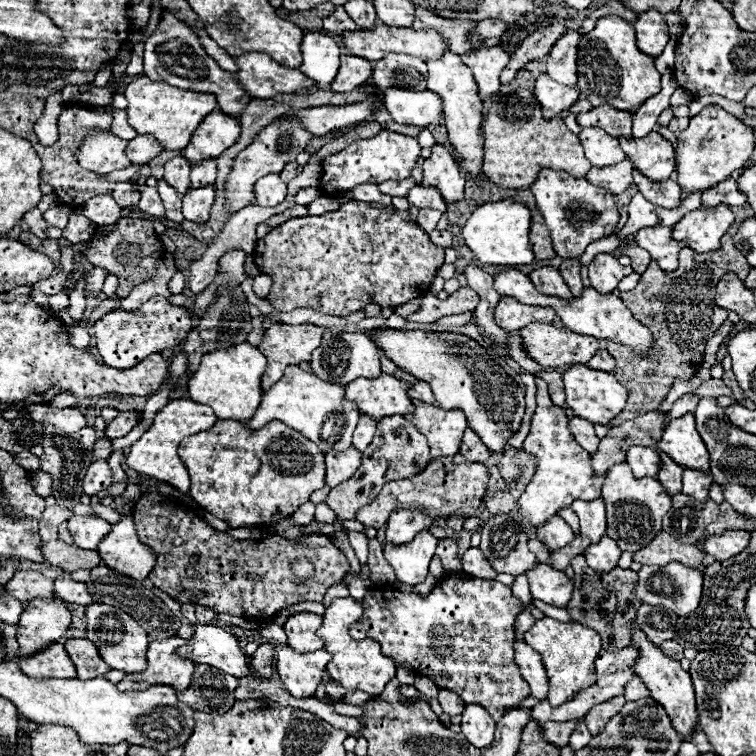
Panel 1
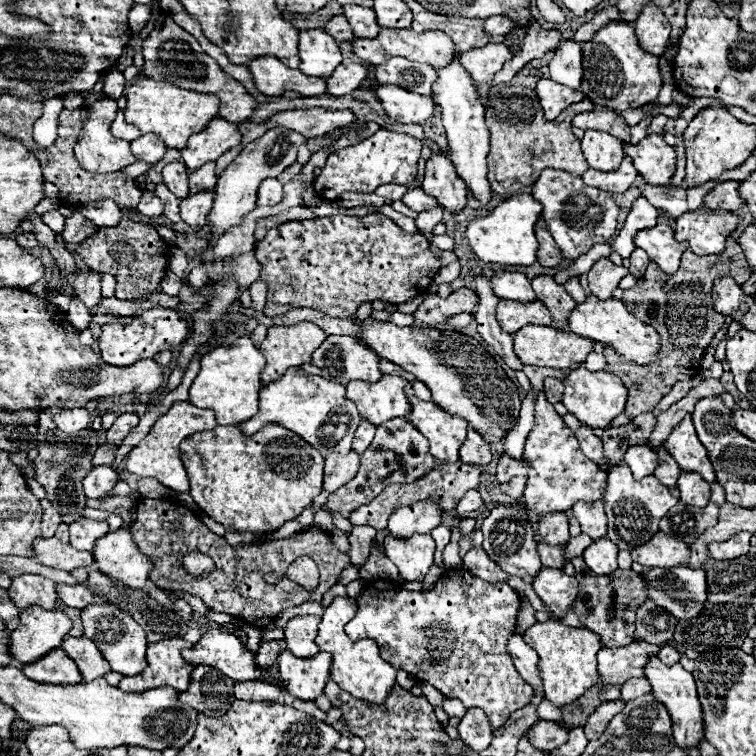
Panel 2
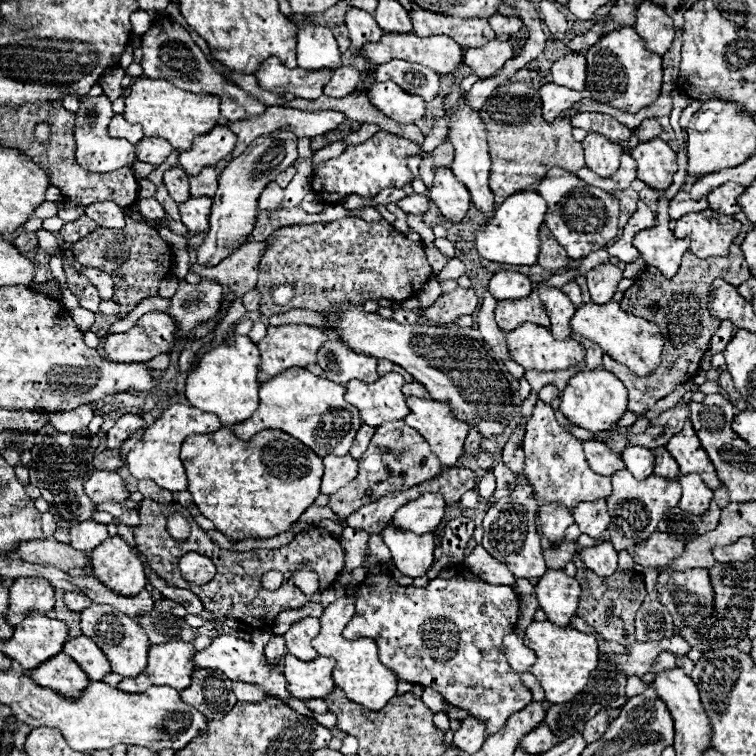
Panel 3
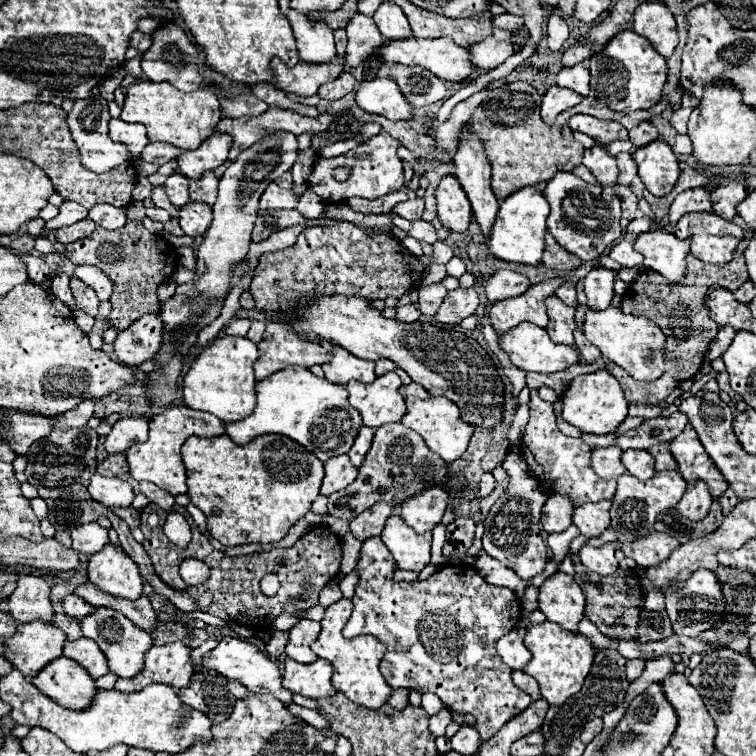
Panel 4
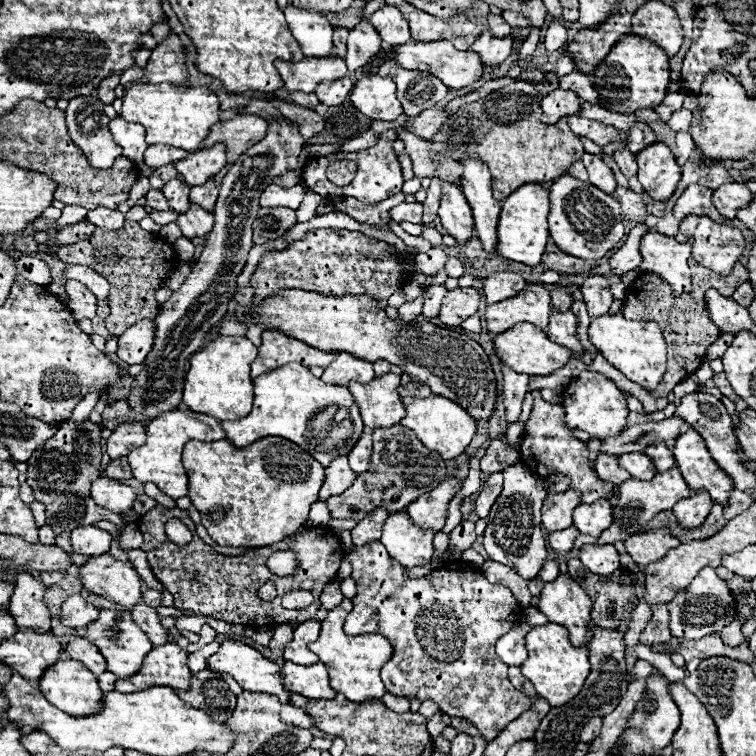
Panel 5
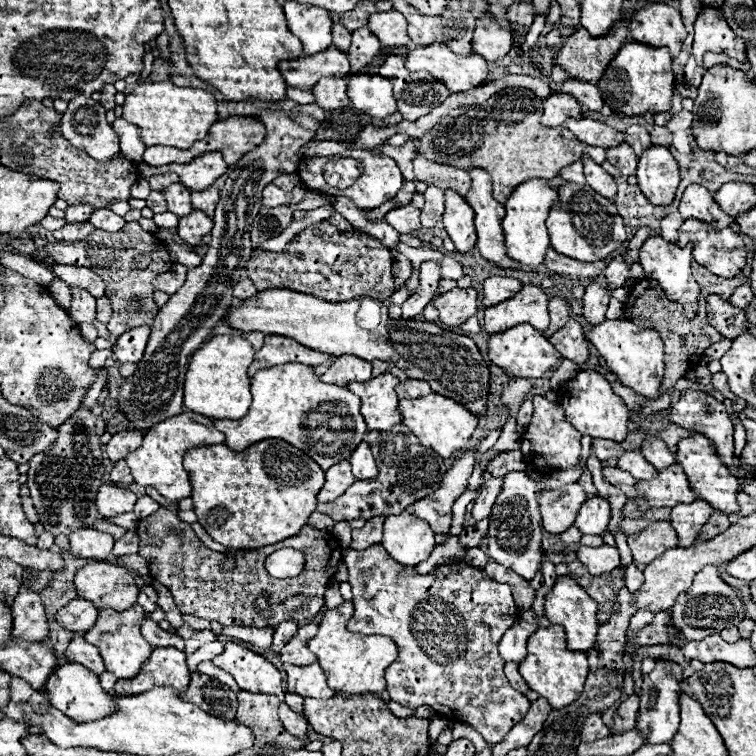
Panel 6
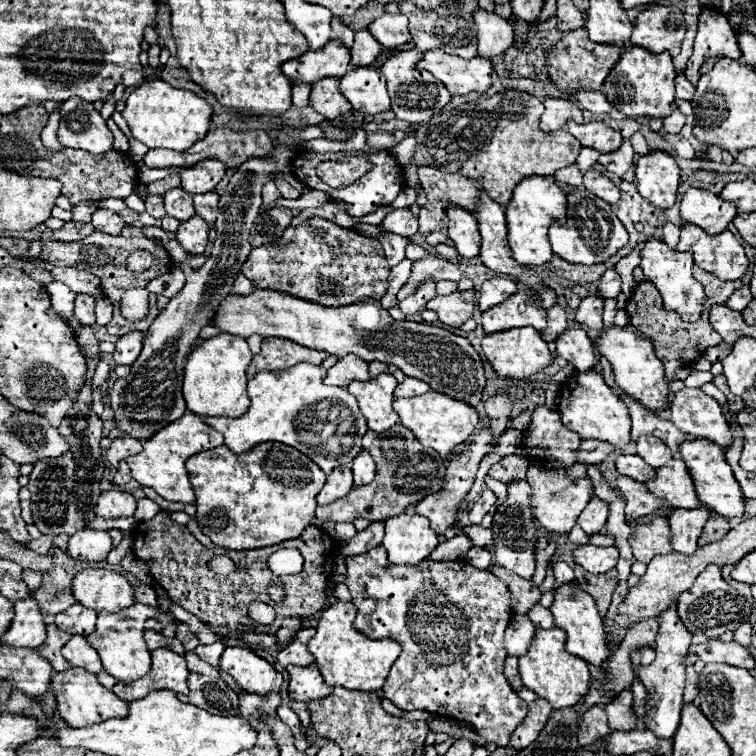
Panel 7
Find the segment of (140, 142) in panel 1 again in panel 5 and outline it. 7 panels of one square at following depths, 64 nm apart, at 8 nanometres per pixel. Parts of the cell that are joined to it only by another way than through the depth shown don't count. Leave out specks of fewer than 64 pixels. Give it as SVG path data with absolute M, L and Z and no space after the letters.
M150 144L144 152L144 162L148 166L154 166L154 168L160 168L160 166L166 166L166 164L172 164L172 162L178 162L182 158L186 158L188 152L182 150L182 148L174 148L174 146L164 146L164 144Z

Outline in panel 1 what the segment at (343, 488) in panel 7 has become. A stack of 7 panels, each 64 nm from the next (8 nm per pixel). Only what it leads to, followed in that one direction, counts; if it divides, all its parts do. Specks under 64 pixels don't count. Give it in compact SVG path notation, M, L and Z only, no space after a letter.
M348 448L344 452L328 452L326 454L326 484L330 488L340 482L352 478L352 474L360 466L360 452L356 448Z

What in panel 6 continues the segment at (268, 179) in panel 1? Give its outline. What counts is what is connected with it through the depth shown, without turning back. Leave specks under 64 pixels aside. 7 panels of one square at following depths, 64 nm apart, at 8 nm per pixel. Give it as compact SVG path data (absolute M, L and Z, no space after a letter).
M268 184L264 188L264 194L262 194L262 204L268 206L268 208L297 204L304 198L306 191L304 187L296 186L292 192L284 192L282 188L278 188L274 184Z

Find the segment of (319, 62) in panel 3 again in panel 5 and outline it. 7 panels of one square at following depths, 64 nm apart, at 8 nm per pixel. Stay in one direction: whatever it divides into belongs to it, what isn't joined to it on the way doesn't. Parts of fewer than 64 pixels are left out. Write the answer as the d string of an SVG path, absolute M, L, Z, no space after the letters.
M288 4L284 10L288 26L294 34L294 38L300 44L300 50L306 58L326 58L332 56L334 44L332 44L332 30L334 26L314 10L300 10Z

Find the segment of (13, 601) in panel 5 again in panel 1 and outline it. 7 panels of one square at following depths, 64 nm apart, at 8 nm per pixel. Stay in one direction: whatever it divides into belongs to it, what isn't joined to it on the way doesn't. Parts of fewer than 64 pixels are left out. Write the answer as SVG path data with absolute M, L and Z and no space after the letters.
M18 570L12 580L8 580L6 590L24 604L34 598L50 600L54 596L54 580L38 570Z

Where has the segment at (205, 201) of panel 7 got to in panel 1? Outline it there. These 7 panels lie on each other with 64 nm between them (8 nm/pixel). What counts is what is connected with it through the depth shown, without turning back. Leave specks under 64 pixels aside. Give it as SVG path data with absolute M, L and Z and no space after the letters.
M202 160L202 164L190 166L190 182L192 188L200 188L204 184L214 184L216 182L216 160Z

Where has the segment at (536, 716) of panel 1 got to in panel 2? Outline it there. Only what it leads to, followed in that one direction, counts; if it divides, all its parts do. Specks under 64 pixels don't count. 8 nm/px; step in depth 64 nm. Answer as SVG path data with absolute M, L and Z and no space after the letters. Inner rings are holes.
M634 642L624 648L602 648L598 652L598 674L602 680L602 688L616 686L620 688L630 678L642 676L642 664L648 662L652 654L656 654L660 646L648 642ZM542 700L538 704L538 718L540 720L554 720L554 722L558 722L562 718L562 708L556 708L548 700Z

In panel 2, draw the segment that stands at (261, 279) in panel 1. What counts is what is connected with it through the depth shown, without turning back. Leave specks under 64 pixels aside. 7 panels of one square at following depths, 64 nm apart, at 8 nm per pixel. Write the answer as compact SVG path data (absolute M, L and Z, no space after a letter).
M256 280L256 282L250 286L252 308L254 308L256 312L262 312L264 302L266 302L266 292L268 292L268 288L266 288L266 282L262 282L262 280Z

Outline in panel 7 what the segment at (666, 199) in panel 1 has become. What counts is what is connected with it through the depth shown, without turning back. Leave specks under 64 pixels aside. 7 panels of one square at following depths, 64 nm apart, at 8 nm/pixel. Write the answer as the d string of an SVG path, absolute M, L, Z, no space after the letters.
M688 188L680 202L680 216L684 222L696 224L708 234L718 234L726 230L728 224L736 218L736 208L712 192Z

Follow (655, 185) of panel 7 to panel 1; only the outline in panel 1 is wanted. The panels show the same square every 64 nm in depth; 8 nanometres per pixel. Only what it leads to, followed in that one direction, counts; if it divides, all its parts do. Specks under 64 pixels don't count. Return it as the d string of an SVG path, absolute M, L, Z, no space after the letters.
M650 132L644 138L618 138L626 156L634 166L654 182L668 180L676 168L674 146L658 132Z

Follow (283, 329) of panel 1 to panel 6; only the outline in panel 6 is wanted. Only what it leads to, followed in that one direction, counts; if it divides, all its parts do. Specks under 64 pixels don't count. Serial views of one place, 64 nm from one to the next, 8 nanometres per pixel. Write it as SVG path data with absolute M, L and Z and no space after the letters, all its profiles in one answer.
M268 334L264 338L264 346L256 352L254 362L248 368L248 376L252 378L262 368L274 368L274 366L280 366L286 362L302 362L308 366L318 366L318 364L326 362L328 358L330 358L328 354L306 348L292 338Z

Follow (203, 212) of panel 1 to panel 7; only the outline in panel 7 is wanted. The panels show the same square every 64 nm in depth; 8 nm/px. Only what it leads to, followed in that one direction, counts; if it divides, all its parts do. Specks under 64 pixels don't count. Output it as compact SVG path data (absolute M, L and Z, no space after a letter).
M198 214L192 216L190 220L182 222L178 232L176 232L176 240L182 244L182 248L190 254L202 254L208 242L208 230L210 224L206 224L206 220L202 220Z

